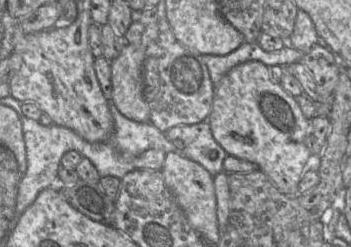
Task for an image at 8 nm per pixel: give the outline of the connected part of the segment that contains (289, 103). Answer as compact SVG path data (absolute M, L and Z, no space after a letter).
M247 61L233 67L214 88L214 99L209 123L214 139L228 155L255 163L274 183L277 189L288 196L301 195L298 186L302 174L313 162L313 154L306 144L307 119L296 101L280 83L270 78L269 68L260 61Z

